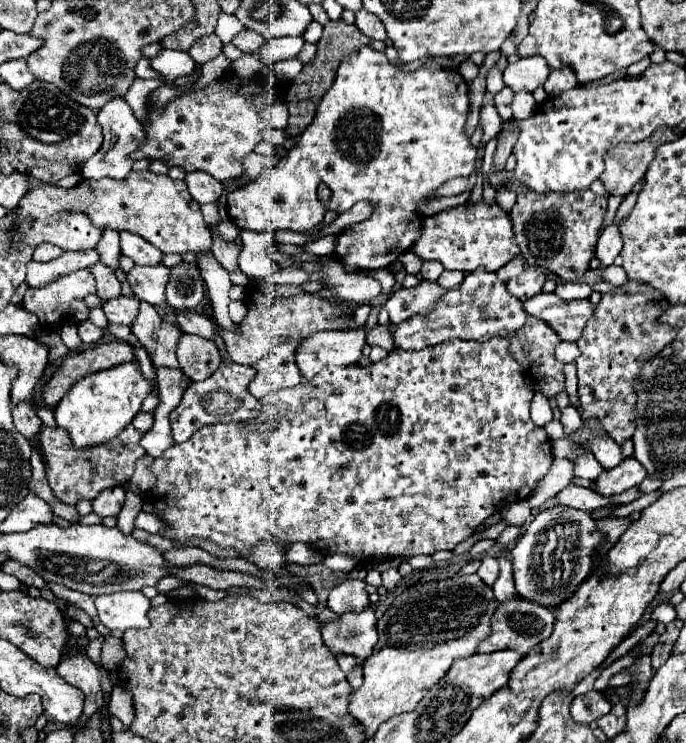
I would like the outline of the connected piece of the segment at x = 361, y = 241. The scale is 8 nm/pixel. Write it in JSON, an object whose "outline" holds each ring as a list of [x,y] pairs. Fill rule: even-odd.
{"outline":[[[371,47],[349,55],[337,69],[333,87],[323,95],[313,123],[301,133],[299,143],[283,157],[275,167],[263,171],[251,183],[231,191],[227,195],[229,219],[239,229],[251,231],[309,231],[323,221],[327,211],[343,213],[357,201],[373,201],[375,213],[369,221],[355,223],[345,229],[335,245],[335,255],[347,267],[359,269],[383,269],[389,267],[411,243],[419,237],[421,219],[417,205],[433,199],[433,189],[453,177],[469,177],[475,171],[477,149],[471,147],[465,135],[465,121],[469,113],[467,83],[455,69],[443,69],[435,63],[425,63],[415,71],[403,71],[391,65],[385,53]],[[329,189],[329,199],[323,203],[319,193]]]}

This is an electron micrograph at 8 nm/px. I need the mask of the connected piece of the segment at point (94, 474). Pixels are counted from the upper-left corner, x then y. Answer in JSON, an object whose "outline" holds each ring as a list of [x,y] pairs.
{"outline":[[[131,423],[117,435],[117,439],[111,439],[109,443],[101,443],[97,447],[85,447],[85,449],[75,449],[69,434],[63,427],[41,427],[39,433],[39,449],[43,455],[45,463],[45,473],[49,487],[53,489],[53,495],[67,505],[77,505],[81,499],[93,501],[101,491],[125,485],[133,471],[135,471],[135,461],[147,451],[139,445],[143,433],[139,433]]]}

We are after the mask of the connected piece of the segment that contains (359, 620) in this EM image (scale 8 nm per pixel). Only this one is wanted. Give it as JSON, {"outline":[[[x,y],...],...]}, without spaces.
{"outline":[[[367,605],[363,611],[349,611],[339,615],[335,621],[327,621],[321,625],[323,643],[329,651],[339,655],[351,655],[357,659],[367,659],[377,645],[377,615]]]}

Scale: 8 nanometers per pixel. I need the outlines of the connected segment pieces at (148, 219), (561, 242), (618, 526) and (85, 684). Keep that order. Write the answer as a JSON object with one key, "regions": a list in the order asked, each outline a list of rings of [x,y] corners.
{"regions":[[[[131,171],[131,175],[127,179],[83,179],[77,187],[73,189],[63,189],[57,185],[37,185],[31,187],[31,191],[27,191],[27,195],[21,199],[19,203],[21,209],[21,221],[23,227],[27,229],[29,223],[37,217],[49,217],[49,215],[57,215],[61,211],[67,213],[85,213],[89,215],[89,219],[99,227],[99,229],[115,229],[115,231],[131,231],[141,235],[145,241],[149,241],[151,245],[155,245],[157,249],[161,249],[163,253],[207,253],[211,251],[211,231],[203,221],[199,203],[193,201],[193,197],[187,191],[185,181],[175,181],[169,175],[155,175],[151,171]]],[[[531,189],[519,191],[515,207],[509,211],[515,225],[515,243],[521,255],[531,267],[545,267],[559,275],[563,281],[577,281],[589,269],[589,261],[595,255],[597,233],[601,229],[607,209],[607,197],[599,197],[593,191],[573,193],[535,193]]],[[[621,517],[621,519],[597,519],[597,527],[601,527],[601,531],[609,531],[609,539],[619,541],[619,537],[629,527],[629,519],[627,517]]],[[[77,651],[75,655],[63,657],[57,671],[69,685],[83,691],[85,707],[83,707],[83,715],[79,717],[79,727],[87,727],[89,719],[103,707],[101,673],[97,665],[89,657],[85,657],[81,651]]]]}

